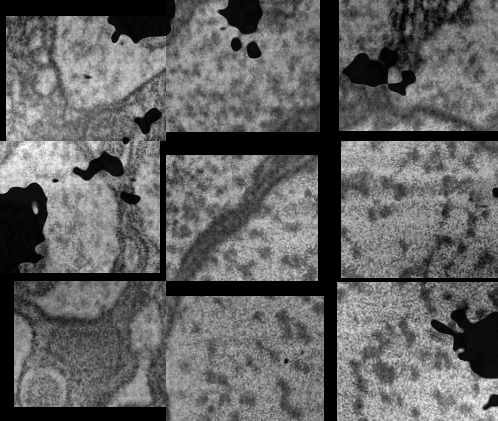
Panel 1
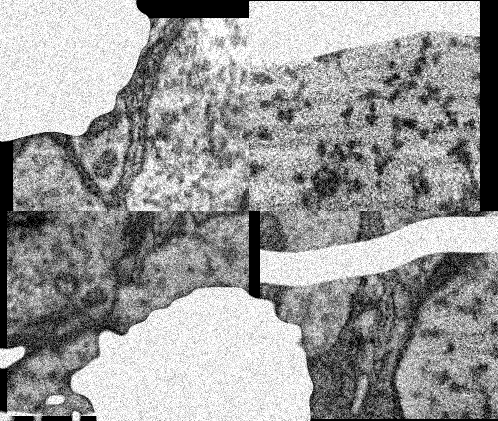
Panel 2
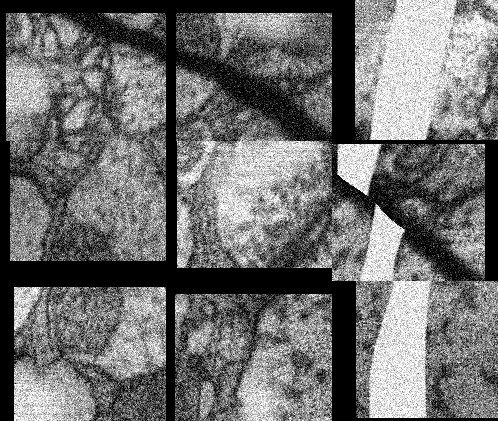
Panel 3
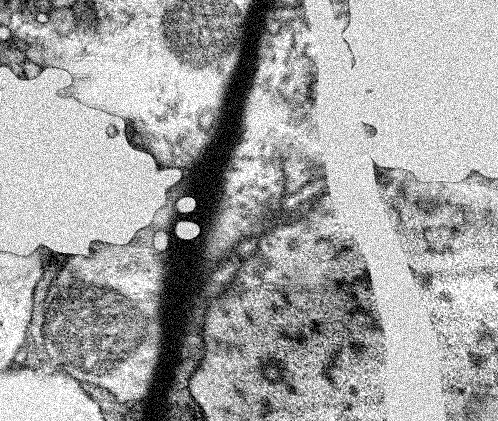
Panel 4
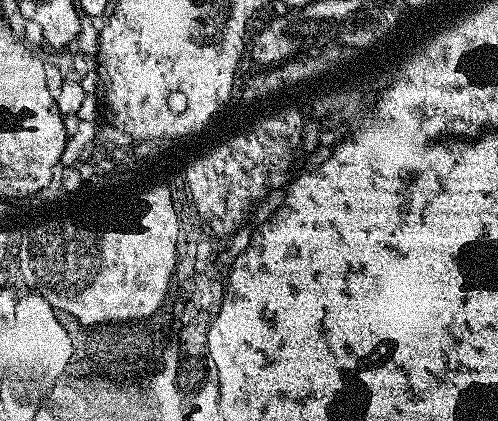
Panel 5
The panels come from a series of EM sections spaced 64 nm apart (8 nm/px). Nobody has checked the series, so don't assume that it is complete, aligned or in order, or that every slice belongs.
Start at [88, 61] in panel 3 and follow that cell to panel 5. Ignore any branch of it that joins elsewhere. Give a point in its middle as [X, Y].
[89, 40]

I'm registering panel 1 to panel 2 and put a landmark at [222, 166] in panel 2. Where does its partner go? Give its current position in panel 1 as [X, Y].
[222, 169]

